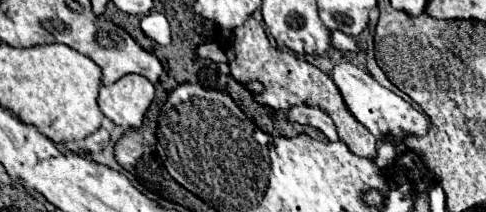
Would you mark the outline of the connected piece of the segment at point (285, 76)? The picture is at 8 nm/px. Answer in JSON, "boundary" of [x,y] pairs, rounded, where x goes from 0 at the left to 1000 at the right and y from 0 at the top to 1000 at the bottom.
{"boundary":[[[512,75],[512,94],[496,132],[484,132],[484,198],[479,217],[471,217],[467,264],[471,264],[475,358],[488,387],[533,377],[545,396],[545,434],[537,453],[525,453],[529,481],[549,491],[558,509],[599,509],[603,491],[652,500],[685,557],[698,623],[698,660],[710,670],[722,717],[747,745],[776,745],[776,651],[714,519],[689,387],[644,302],[615,283],[607,255],[562,226],[541,123],[521,75]]]}

